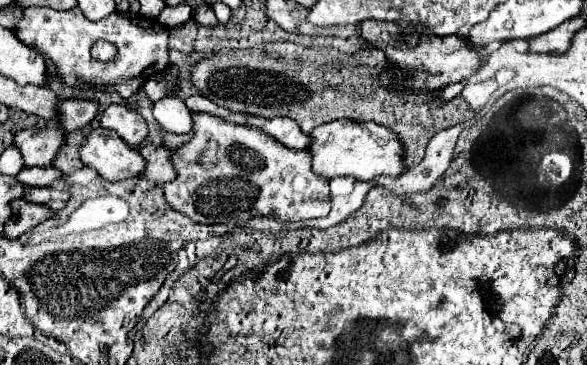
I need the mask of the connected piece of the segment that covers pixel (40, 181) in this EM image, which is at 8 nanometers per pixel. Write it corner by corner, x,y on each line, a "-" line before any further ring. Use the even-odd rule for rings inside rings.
49,165
49,167
27,167
17,175
17,179
25,181
25,185
29,185
29,187
49,187
55,181
59,181
61,177
63,177
63,173
53,165

